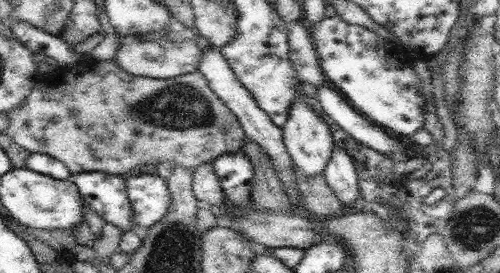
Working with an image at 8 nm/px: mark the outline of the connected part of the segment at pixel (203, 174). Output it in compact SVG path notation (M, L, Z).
M212 163L201 164L194 169L192 190L203 206L215 206L224 202L223 190L214 174Z

